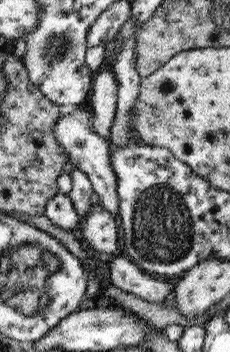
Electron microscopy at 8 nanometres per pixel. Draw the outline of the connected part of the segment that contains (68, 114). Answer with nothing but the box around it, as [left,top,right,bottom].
[54,103,119,218]

